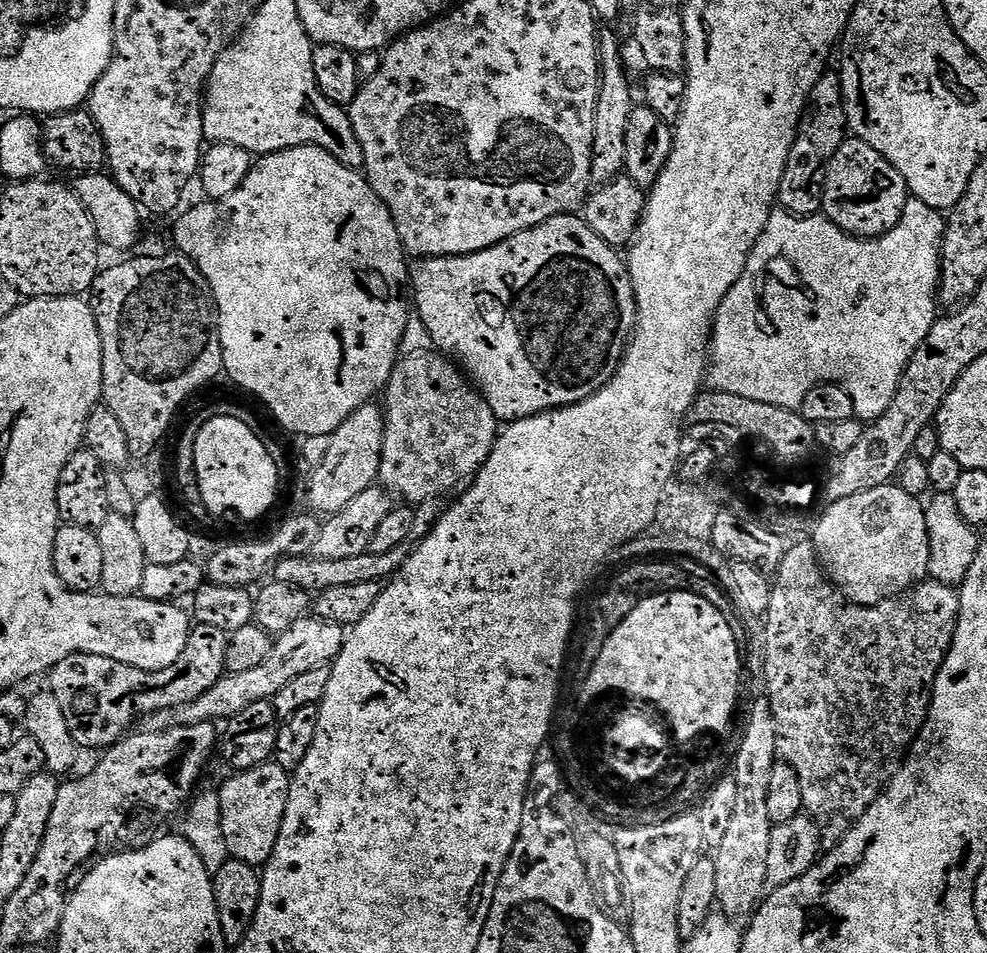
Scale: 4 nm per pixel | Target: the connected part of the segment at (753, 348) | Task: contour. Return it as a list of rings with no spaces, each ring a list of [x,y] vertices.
[[[910,198],[906,202],[898,226],[894,226],[894,230],[890,230],[885,236],[876,237],[875,240],[849,236],[823,214],[794,216],[791,212],[774,210],[746,262],[746,270],[742,270],[742,278],[734,282],[734,286],[728,291],[716,312],[716,320],[712,323],[711,364],[706,373],[707,383],[717,392],[738,394],[738,398],[750,398],[750,402],[766,402],[770,406],[782,406],[793,410],[802,408],[803,400],[812,388],[820,384],[838,384],[853,399],[855,419],[875,422],[882,414],[886,414],[886,410],[890,410],[890,402],[894,402],[894,394],[898,394],[900,389],[904,367],[908,365],[918,346],[922,346],[922,342],[937,322],[936,300],[938,301],[940,287],[940,255],[944,249],[945,227],[945,217],[937,209],[926,206],[926,202],[915,198]]]

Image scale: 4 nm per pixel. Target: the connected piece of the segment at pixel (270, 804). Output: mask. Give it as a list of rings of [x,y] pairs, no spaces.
[[[275,762],[254,766],[229,777],[218,788],[222,808],[222,837],[226,840],[231,859],[241,860],[259,869],[268,863],[274,854],[274,846],[278,846],[278,834],[282,830],[282,818],[286,814],[292,778]]]

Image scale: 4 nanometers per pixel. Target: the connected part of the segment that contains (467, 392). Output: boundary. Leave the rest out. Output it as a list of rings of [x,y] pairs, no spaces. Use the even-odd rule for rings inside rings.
[[[435,351],[405,355],[388,379],[383,396],[384,441],[379,483],[393,497],[401,496],[409,500],[412,506],[435,501],[435,496],[450,491],[455,484],[463,485],[479,472],[490,450],[496,445],[498,421],[494,410],[490,410],[484,397],[466,379],[465,373],[451,359]]]

